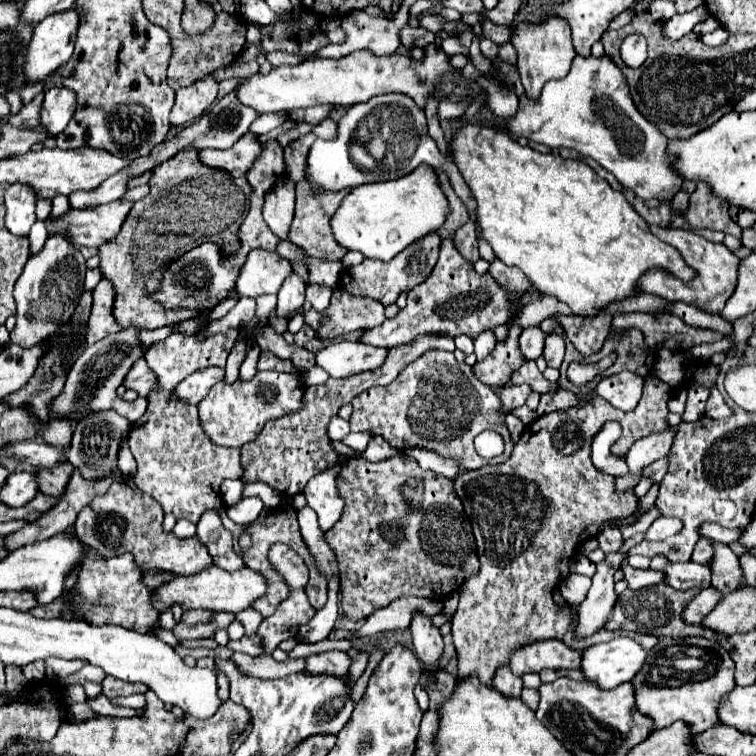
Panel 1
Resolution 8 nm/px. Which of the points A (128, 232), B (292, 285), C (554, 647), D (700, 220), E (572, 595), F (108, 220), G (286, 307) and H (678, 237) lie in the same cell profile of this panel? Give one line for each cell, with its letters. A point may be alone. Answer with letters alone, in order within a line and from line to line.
A
B G
C
D
E
F
H

